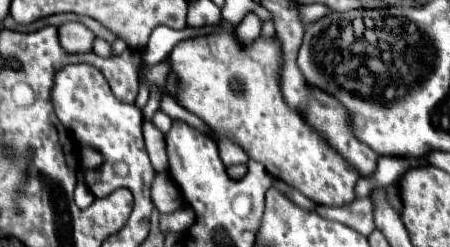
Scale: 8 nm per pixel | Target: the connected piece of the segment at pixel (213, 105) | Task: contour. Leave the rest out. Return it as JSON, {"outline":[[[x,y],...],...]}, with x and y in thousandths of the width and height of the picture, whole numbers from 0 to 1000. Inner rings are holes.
{"outline":[[[484,126],[400,166],[382,198],[378,247],[396,320],[396,425],[440,466],[480,538],[489,530],[538,587],[556,644],[578,652],[596,700],[671,773],[698,822],[751,838],[787,814],[796,700],[773,676],[764,644],[707,555],[680,482],[649,449],[627,401],[618,352],[622,174],[613,150],[573,150],[542,198],[529,182],[520,134]],[[520,336],[533,336],[533,368],[520,368]]]}

